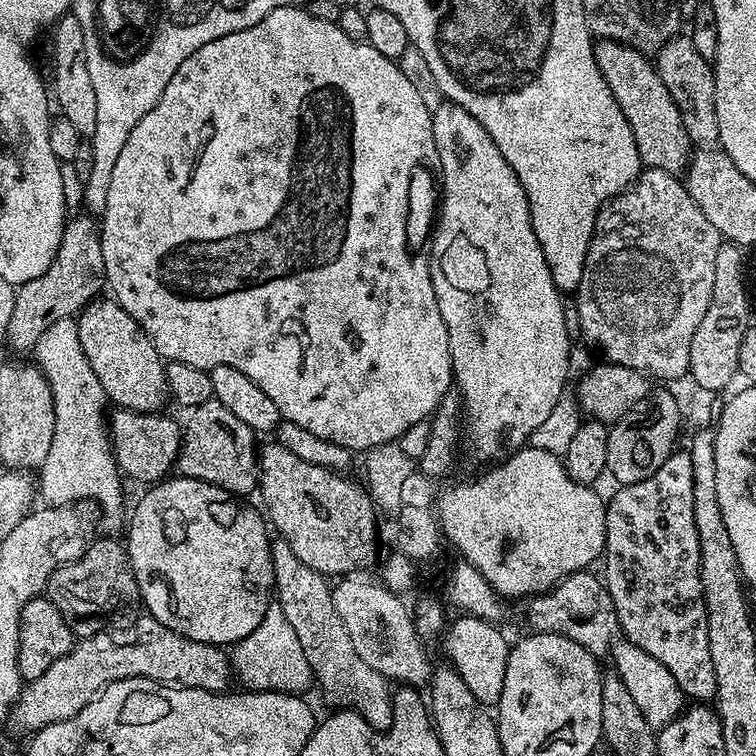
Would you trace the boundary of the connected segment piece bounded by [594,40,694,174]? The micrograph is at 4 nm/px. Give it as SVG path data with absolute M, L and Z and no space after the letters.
M600 40L594 48L594 66L600 71L603 87L612 91L626 123L632 127L632 140L644 168L680 174L692 159L694 145L686 134L682 114L670 98L670 90L656 73L656 65L645 53L613 40Z

